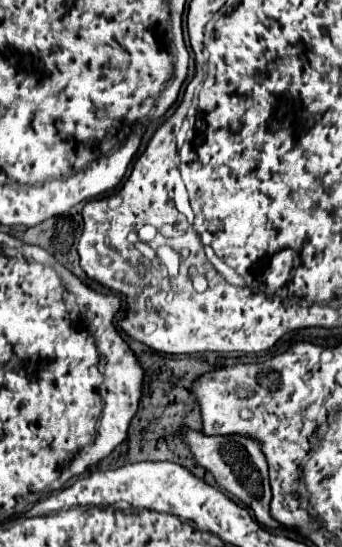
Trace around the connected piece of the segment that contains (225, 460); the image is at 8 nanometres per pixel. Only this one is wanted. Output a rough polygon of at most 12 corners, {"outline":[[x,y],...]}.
{"outline":[[182,429],[198,463],[270,529],[268,465],[258,443]]}

